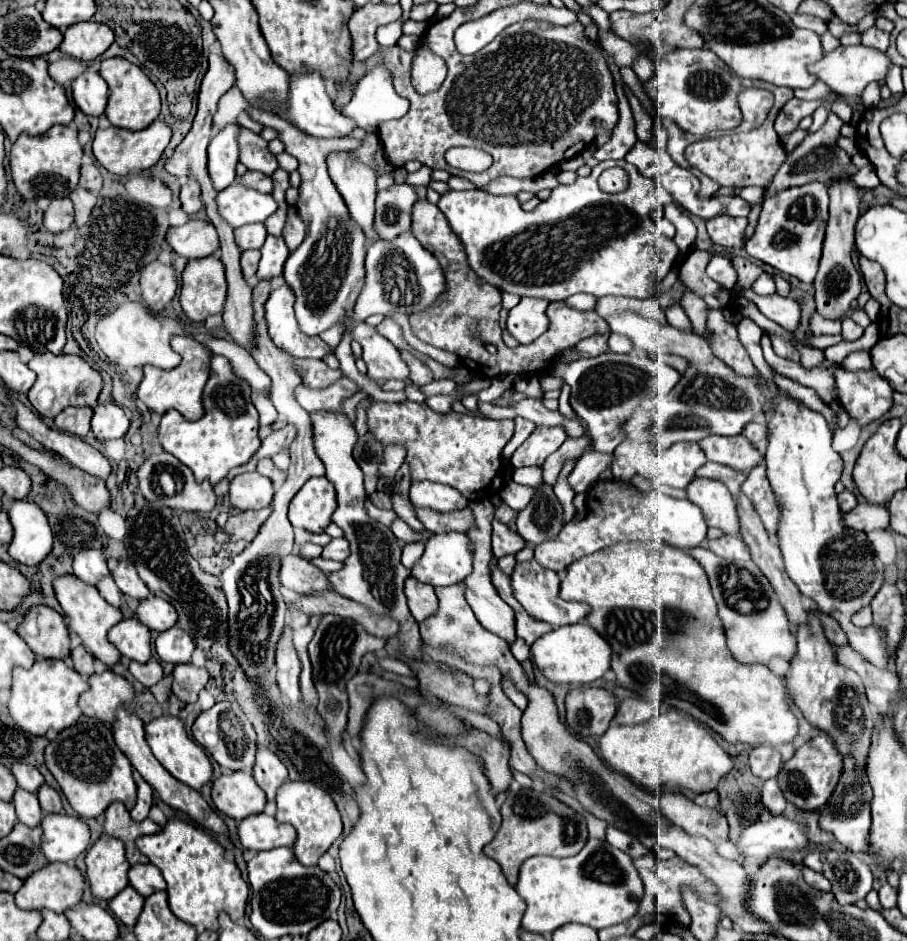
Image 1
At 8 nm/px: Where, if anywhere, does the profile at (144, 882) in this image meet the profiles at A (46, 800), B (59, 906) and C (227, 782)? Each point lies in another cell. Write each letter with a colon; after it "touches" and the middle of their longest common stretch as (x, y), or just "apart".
A: apart
B: apart
C: apart

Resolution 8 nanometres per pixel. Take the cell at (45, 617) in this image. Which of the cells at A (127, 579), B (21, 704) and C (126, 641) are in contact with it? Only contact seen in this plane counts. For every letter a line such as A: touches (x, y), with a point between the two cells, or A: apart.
A: apart
B: touches (51, 659)
C: apart

